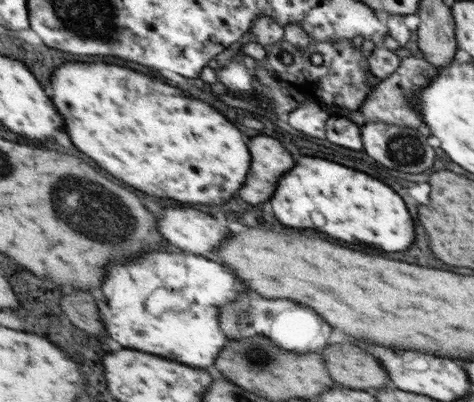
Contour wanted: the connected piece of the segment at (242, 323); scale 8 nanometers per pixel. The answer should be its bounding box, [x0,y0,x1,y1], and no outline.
[219,294,330,353]

